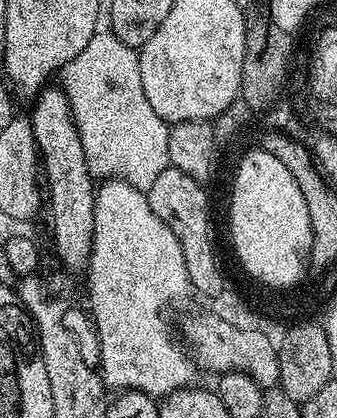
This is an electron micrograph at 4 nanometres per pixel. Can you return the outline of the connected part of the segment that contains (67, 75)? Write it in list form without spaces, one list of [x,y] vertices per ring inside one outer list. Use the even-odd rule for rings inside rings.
[[[98,28],[86,48],[63,67],[62,76],[64,76],[62,91],[68,99],[68,106],[72,111],[72,120],[76,123],[78,138],[82,142],[88,170],[93,177],[104,182],[121,180],[141,190],[154,186],[158,174],[162,174],[164,169],[169,167],[169,125],[158,114],[154,114],[154,110],[146,102],[140,82],[139,53],[127,47],[113,35],[111,29]]]

